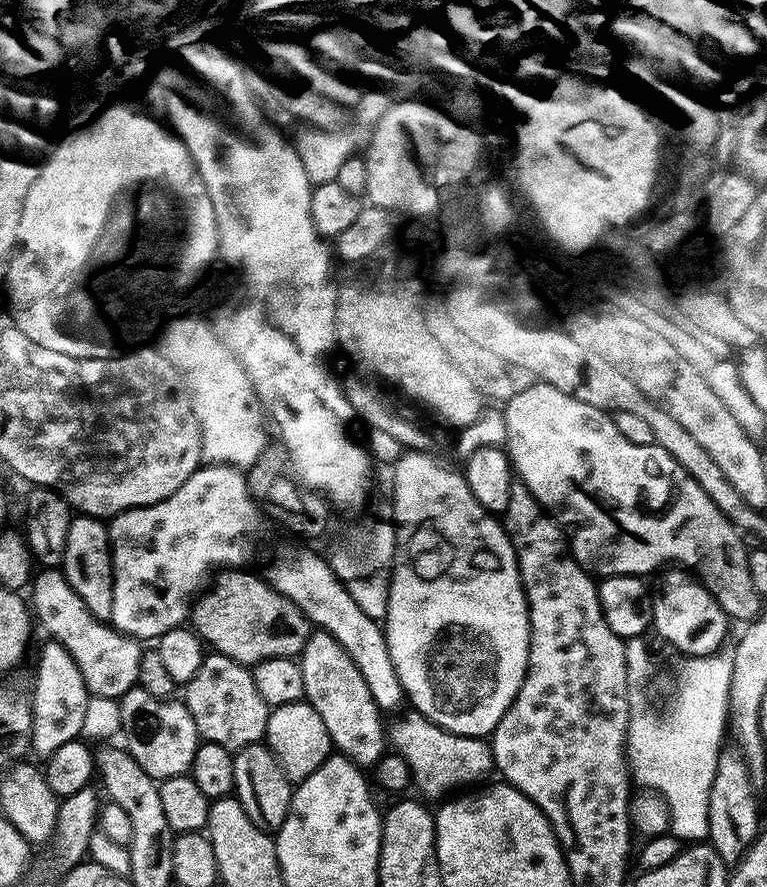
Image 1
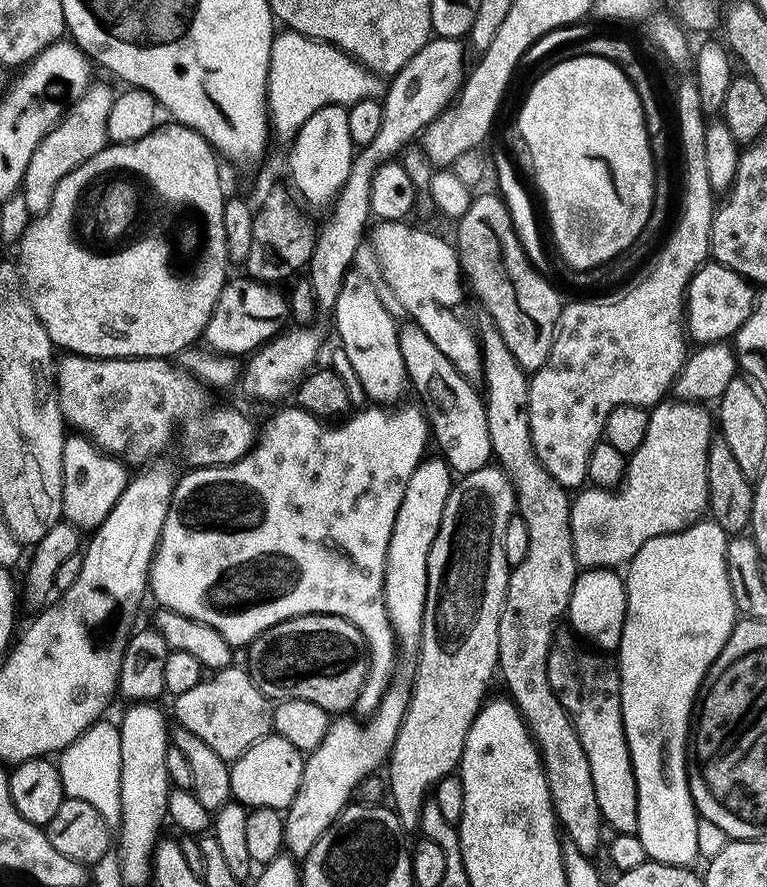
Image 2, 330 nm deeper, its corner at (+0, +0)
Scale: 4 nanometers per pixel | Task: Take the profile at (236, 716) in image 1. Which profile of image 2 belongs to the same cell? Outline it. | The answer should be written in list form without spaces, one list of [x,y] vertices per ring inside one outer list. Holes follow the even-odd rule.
[[[236,667],[213,671],[207,678],[200,680],[194,690],[186,690],[174,700],[175,723],[190,730],[190,734],[198,734],[198,738],[202,738],[202,742],[206,742],[214,754],[229,762],[246,754],[254,742],[273,731],[272,708],[268,697],[262,695],[259,686],[243,667]]]

